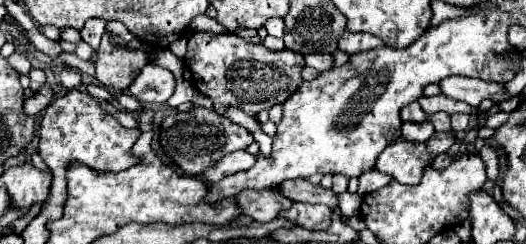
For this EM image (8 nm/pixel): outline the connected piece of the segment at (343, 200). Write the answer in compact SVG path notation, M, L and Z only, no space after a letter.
M344 191L344 193L336 195L336 199L338 199L338 205L340 205L342 215L344 215L344 217L350 217L350 215L354 215L354 205L360 205L360 199L362 199L362 197L356 195L356 193Z

